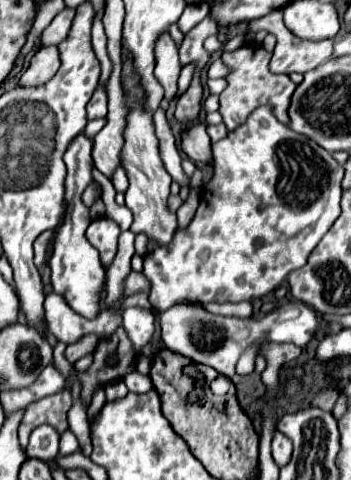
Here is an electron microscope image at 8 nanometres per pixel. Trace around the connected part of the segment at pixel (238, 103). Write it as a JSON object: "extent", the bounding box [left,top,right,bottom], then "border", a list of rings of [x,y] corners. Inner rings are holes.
{"extent":[220,45,296,131],"border":[[[244,45],[236,51],[224,51],[222,61],[232,69],[232,73],[226,77],[228,87],[220,95],[220,113],[224,117],[224,123],[230,131],[234,131],[238,125],[242,125],[248,115],[260,107],[260,105],[274,105],[276,117],[288,125],[288,107],[290,107],[290,97],[296,89],[296,83],[288,75],[274,75],[268,69],[272,53],[268,53],[262,45]]]}

